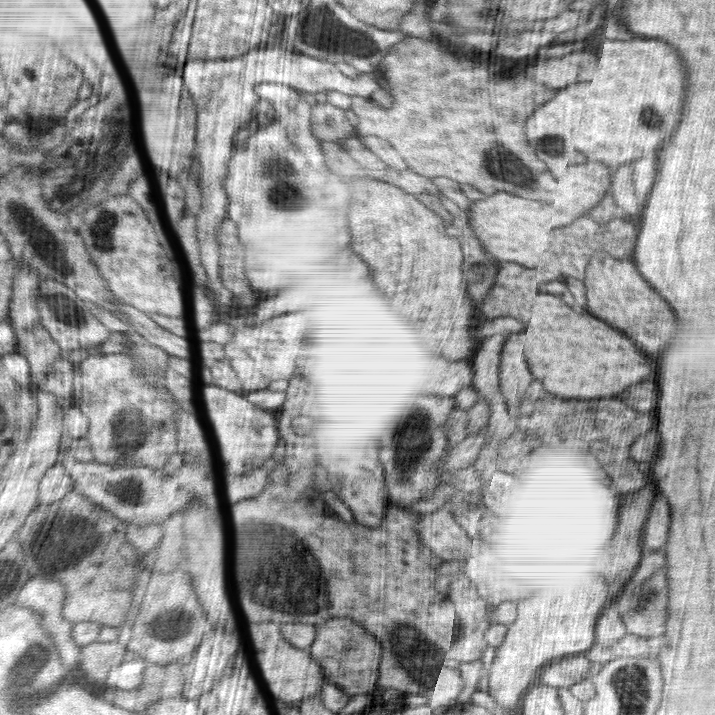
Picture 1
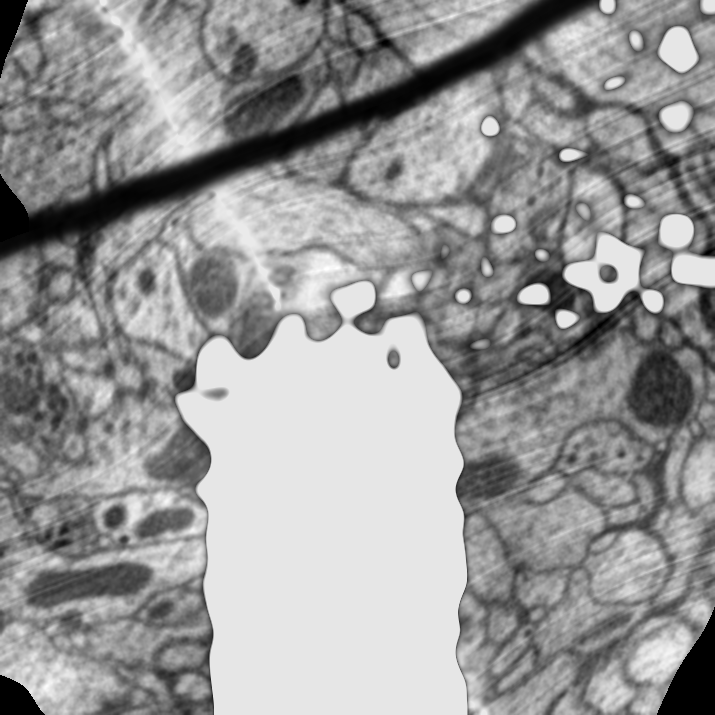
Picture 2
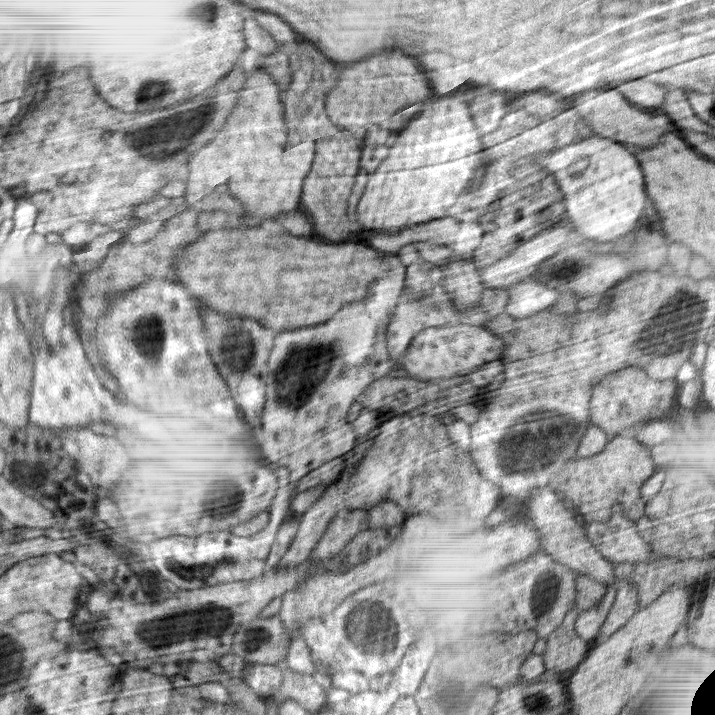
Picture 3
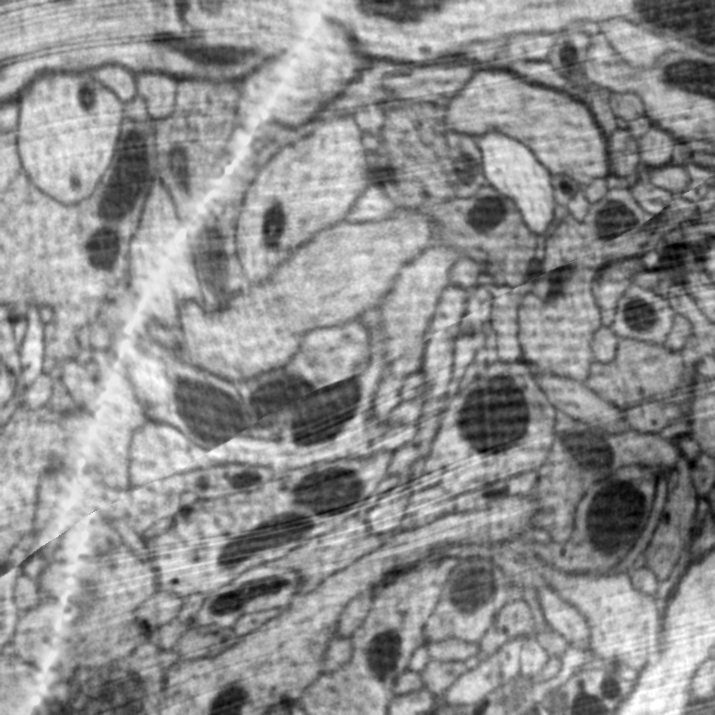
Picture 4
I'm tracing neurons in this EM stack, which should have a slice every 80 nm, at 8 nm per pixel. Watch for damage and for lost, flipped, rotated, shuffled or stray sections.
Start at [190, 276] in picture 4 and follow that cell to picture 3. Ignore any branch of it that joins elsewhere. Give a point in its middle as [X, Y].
[272, 167]

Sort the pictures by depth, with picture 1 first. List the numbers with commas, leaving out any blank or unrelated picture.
1, 3, 2, 4

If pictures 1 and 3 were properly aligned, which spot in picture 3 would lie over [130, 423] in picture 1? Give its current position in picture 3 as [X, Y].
[368, 626]

